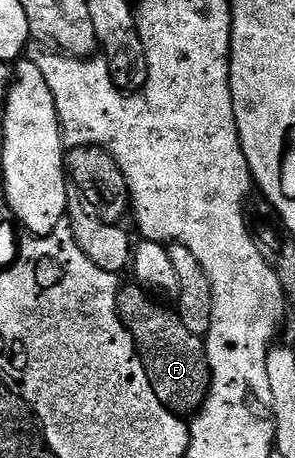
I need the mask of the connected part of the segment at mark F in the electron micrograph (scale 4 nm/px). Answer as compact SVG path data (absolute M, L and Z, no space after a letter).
M130 282L117 291L116 309L134 338L136 352L146 370L146 378L150 378L154 394L158 394L162 406L184 418L202 407L212 388L208 346L205 337L186 330L179 311L172 309L171 312L151 299L156 301L140 284Z

